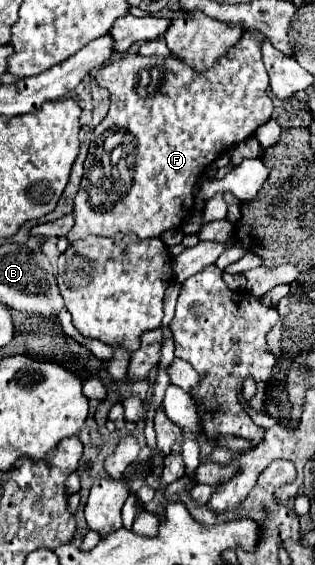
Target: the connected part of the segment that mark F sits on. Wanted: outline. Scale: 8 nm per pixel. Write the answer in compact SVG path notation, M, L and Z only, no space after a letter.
M245 31L239 43L231 47L231 53L207 71L207 75L195 75L195 71L183 67L173 55L125 55L99 69L97 83L111 91L111 109L91 133L85 175L75 195L75 227L67 235L69 243L87 239L89 235L113 237L117 233L135 233L141 239L151 239L161 237L165 231L179 229L185 223L193 211L195 189L203 171L215 163L217 155L231 149L233 143L251 137L255 129L273 115L273 99L267 91L269 77L261 61L263 39L259 31Z

